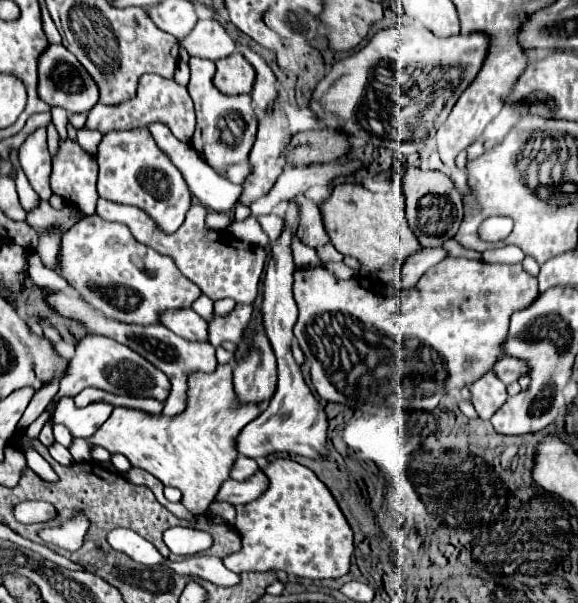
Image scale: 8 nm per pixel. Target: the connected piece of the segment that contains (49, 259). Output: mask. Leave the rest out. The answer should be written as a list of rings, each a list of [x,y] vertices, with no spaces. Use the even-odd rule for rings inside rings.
[[[41,201],[39,209],[27,215],[27,223],[41,235],[39,241],[39,257],[45,267],[57,271],[59,269],[59,243],[65,231],[69,231],[75,223],[79,223],[85,215],[75,207],[65,207],[61,211],[53,209],[47,201]]]

